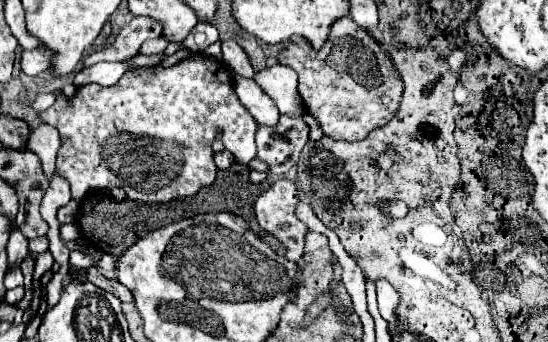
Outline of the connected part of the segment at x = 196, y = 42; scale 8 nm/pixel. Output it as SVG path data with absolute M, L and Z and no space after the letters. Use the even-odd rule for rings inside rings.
M198 22L192 30L190 30L190 36L186 36L186 40L182 40L182 44L168 44L168 48L164 50L164 56L170 56L182 48L198 54L198 52L204 52L212 42L216 42L216 28L208 22Z

